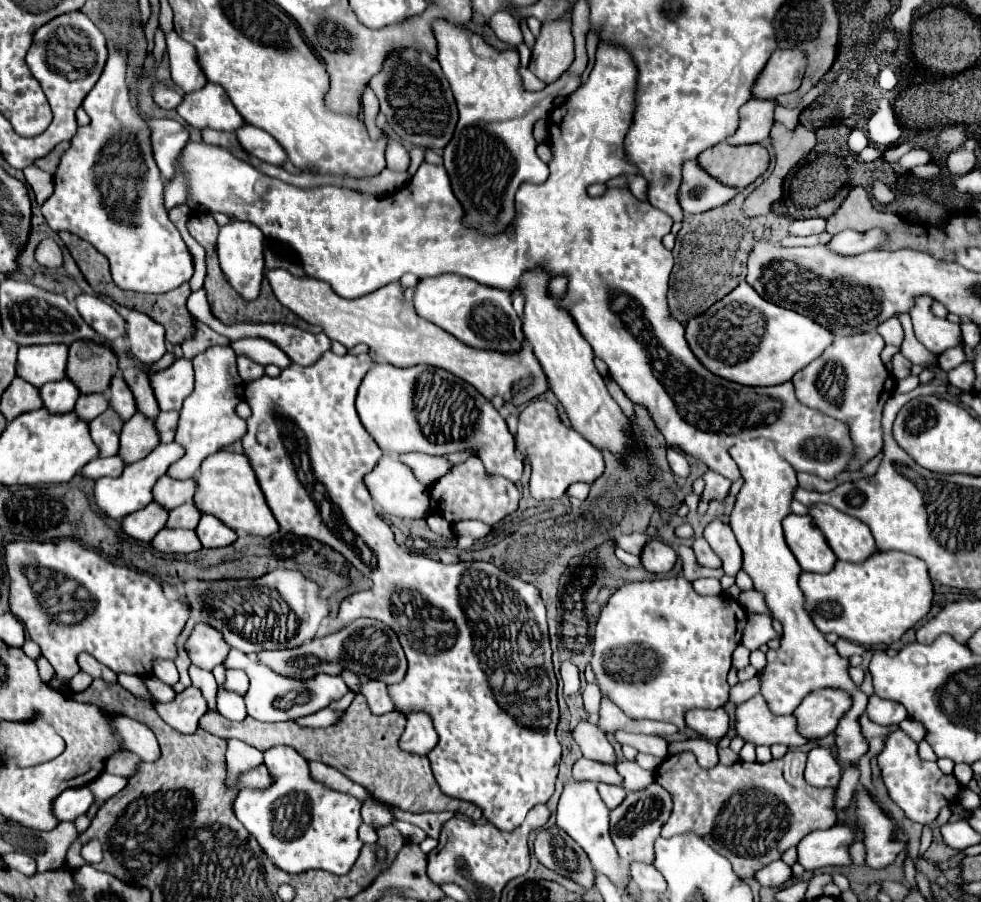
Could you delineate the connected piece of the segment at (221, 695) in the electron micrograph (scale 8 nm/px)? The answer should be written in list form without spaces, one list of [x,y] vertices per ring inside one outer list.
[[[219,691],[217,693],[217,709],[219,713],[229,720],[240,722],[247,717],[243,697],[231,691]]]

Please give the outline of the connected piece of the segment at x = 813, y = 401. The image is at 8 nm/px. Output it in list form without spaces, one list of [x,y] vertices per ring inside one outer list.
[[[877,331],[859,333],[853,337],[835,339],[827,351],[803,371],[795,373],[793,385],[799,403],[817,409],[849,427],[849,437],[853,441],[853,459],[847,471],[861,471],[883,447],[881,439],[881,411],[885,401],[895,389],[893,375],[885,369],[879,353],[885,347],[883,337]]]

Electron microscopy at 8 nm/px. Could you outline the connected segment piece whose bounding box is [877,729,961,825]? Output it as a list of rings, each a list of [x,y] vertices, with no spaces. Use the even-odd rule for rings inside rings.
[[[901,729],[893,731],[887,741],[885,749],[877,757],[879,769],[885,781],[885,787],[891,795],[891,799],[905,811],[905,815],[911,821],[917,821],[921,825],[933,823],[939,815],[939,809],[945,805],[953,805],[957,801],[957,793],[961,785],[953,775],[945,775],[937,763],[921,761],[917,755],[917,743],[911,741]]]

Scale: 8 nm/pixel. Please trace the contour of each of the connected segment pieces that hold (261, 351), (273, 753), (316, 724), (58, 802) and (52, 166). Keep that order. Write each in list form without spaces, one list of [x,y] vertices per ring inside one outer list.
[[[239,339],[239,341],[233,341],[231,347],[237,355],[247,355],[249,359],[253,359],[255,363],[259,361],[261,365],[273,363],[283,369],[291,363],[291,359],[277,345],[265,339]]]
[[[293,747],[267,749],[265,765],[275,777],[275,783],[265,791],[243,789],[235,801],[237,819],[283,871],[303,873],[321,869],[333,875],[345,875],[353,867],[363,845],[357,837],[357,829],[363,823],[359,815],[361,801],[313,781],[309,777],[307,759]]]
[[[324,708],[312,715],[295,719],[295,723],[300,726],[308,726],[313,728],[327,727],[336,723],[343,716],[343,710],[331,710]]]
[[[77,787],[77,789],[63,791],[55,799],[51,811],[57,819],[71,819],[73,821],[75,817],[83,815],[91,803],[93,803],[93,793],[87,787]]]
[[[63,141],[63,143],[59,143],[49,155],[45,155],[45,157],[41,157],[41,159],[37,159],[35,161],[35,165],[39,167],[39,169],[43,169],[43,171],[47,171],[49,175],[53,175],[55,171],[57,171],[57,167],[59,167],[59,159],[63,157],[63,153],[65,153],[65,149],[69,147],[69,141]]]

